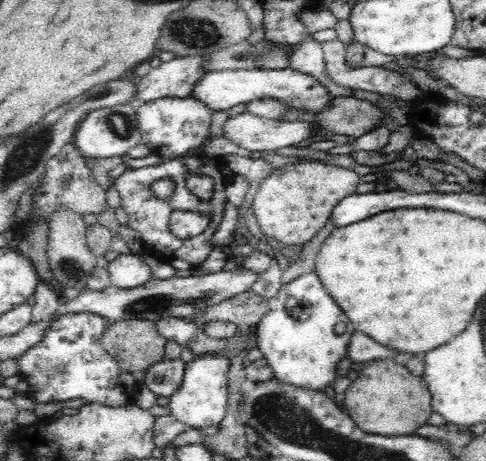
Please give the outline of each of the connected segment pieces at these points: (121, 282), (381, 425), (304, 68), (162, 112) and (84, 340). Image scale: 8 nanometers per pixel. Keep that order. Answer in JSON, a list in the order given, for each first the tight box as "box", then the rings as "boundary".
[{"box":[107,253,153,289],"boundary":[[[135,253],[120,254],[109,262],[107,272],[110,285],[128,289],[143,285],[153,277],[150,266]]]},{"box":[344,358,434,435],"boundary":[[[394,358],[364,362],[356,380],[345,390],[344,410],[352,417],[358,428],[368,434],[412,435],[424,426],[434,412],[432,393],[420,376],[410,373]]]},{"box":[288,32,328,85],"boundary":[[[308,32],[308,36],[299,43],[300,47],[290,57],[288,66],[292,70],[318,79],[323,85],[328,80],[325,76],[324,50],[322,44],[316,42],[310,35],[312,32]]]},{"box":[137,98,213,158],"boundary":[[[160,98],[153,102],[138,105],[137,122],[142,131],[141,143],[145,144],[151,153],[176,158],[182,154],[200,148],[209,135],[213,111],[203,102],[194,98]]]},{"box":[15,311,140,406],"boundary":[[[86,311],[56,318],[38,344],[15,357],[19,364],[17,374],[28,384],[26,395],[36,403],[64,403],[80,398],[104,406],[134,405],[140,383],[118,366],[100,342],[110,326],[109,318]]]}]

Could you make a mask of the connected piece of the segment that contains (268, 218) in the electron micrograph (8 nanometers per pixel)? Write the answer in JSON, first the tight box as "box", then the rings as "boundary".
{"box":[251,161,359,245],"boundary":[[[310,161],[295,164],[285,164],[274,170],[269,178],[266,178],[258,188],[255,198],[251,205],[256,215],[259,228],[265,236],[271,236],[280,242],[288,245],[304,245],[311,238],[320,232],[326,222],[328,222],[332,209],[338,204],[339,200],[352,196],[357,192],[359,185],[359,175],[344,167],[326,164],[322,161]]]}

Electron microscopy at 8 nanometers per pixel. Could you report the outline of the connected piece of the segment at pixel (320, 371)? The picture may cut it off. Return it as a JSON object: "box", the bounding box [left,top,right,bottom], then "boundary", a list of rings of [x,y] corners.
{"box":[257,271,354,392],"boundary":[[[312,271],[305,273],[291,282],[282,285],[275,297],[268,300],[269,311],[262,316],[257,326],[257,347],[266,364],[272,369],[272,378],[283,384],[291,384],[302,390],[324,392],[338,378],[336,366],[340,360],[348,357],[348,346],[354,334],[352,322],[346,313],[334,302],[318,275]]]}

